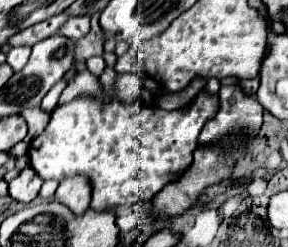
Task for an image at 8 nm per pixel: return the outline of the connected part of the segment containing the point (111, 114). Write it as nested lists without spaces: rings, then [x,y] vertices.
[[[106,68],[98,80],[100,80],[100,94],[104,98],[84,94],[68,104],[54,108],[48,128],[38,136],[38,144],[34,138],[28,148],[30,164],[44,180],[60,182],[64,178],[72,178],[78,174],[88,178],[92,186],[92,210],[96,212],[114,210],[124,204],[132,206],[136,202],[150,202],[152,196],[156,196],[168,182],[172,182],[180,172],[184,172],[192,164],[192,152],[198,148],[198,136],[204,124],[212,120],[220,110],[220,98],[218,94],[208,94],[206,90],[200,90],[200,94],[184,108],[162,110],[120,100],[114,90],[116,70],[112,68]]]

